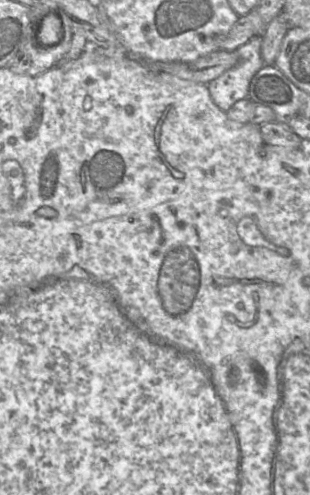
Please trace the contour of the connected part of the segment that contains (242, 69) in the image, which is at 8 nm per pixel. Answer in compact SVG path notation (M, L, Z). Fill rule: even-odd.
M256 36L237 48L236 52L240 58L239 62L206 84L213 102L224 112L227 112L237 101L248 97L252 78L265 65L261 58L261 42L262 36Z

